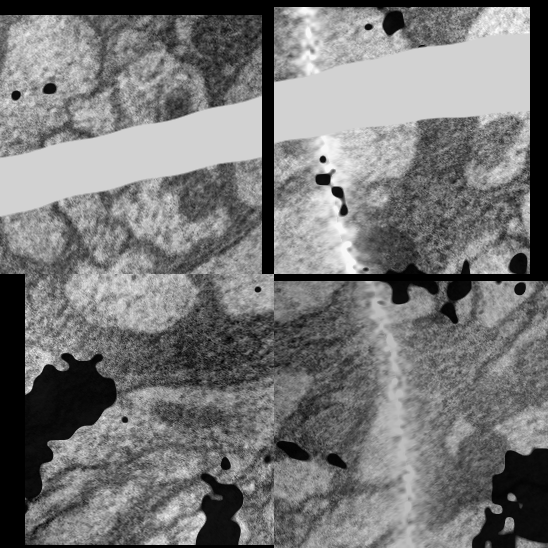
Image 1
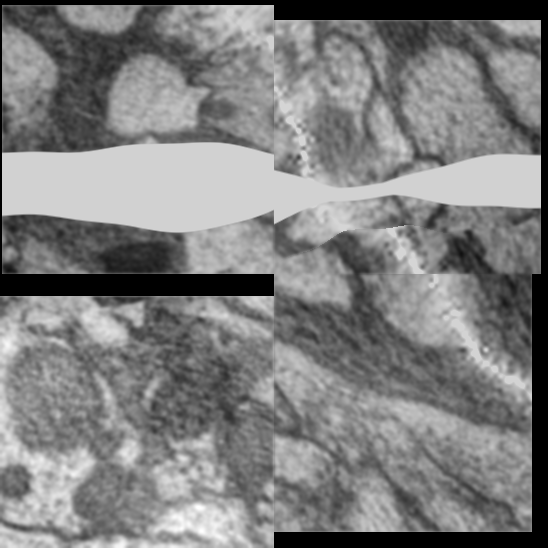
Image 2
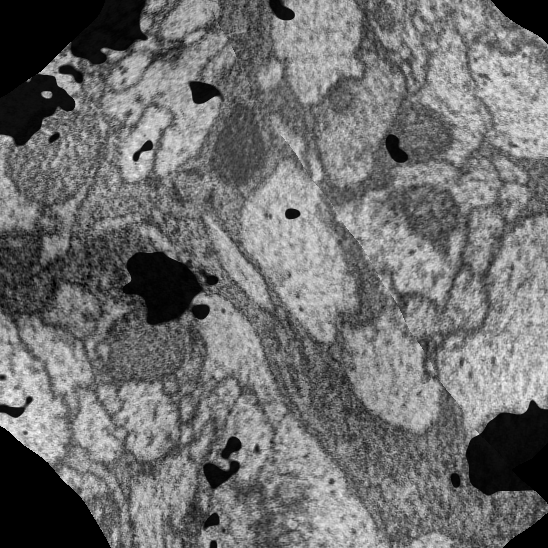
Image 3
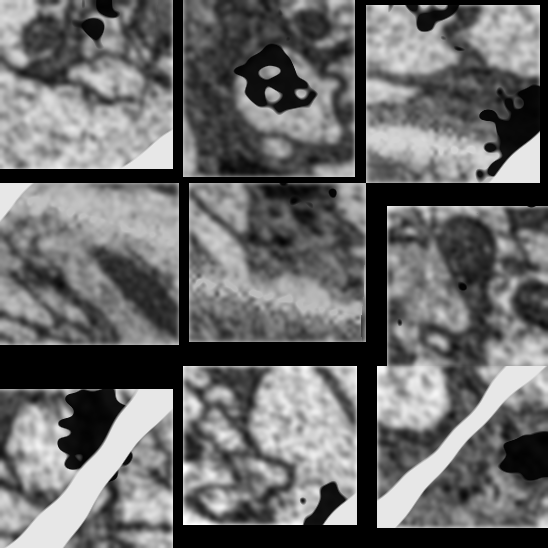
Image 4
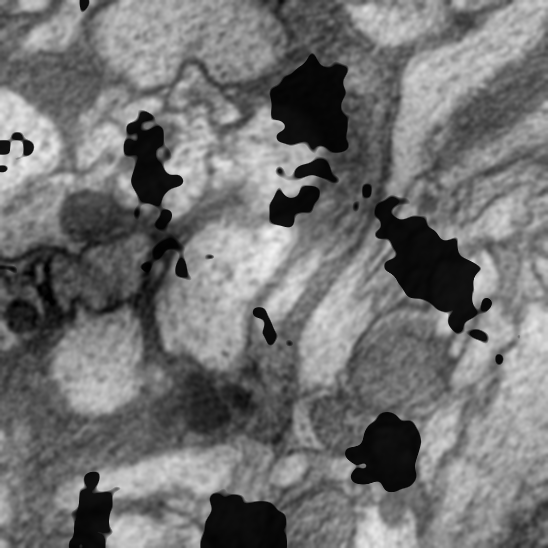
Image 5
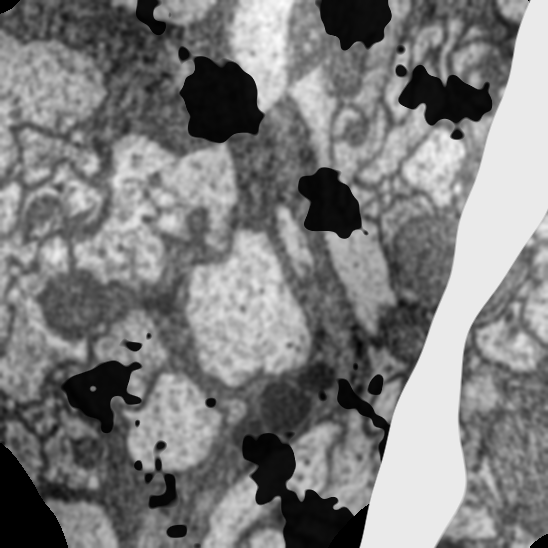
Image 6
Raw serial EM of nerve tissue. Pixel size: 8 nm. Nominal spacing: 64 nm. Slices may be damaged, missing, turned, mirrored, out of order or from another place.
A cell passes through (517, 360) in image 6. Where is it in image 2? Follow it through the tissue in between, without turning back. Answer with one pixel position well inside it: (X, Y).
(176, 478)

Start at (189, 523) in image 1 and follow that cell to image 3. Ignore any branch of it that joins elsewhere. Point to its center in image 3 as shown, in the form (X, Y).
(167, 494)

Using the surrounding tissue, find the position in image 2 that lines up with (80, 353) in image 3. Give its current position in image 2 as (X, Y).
(207, 497)

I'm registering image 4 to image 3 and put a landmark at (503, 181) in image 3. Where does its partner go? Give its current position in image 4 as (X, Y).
(189, 384)

